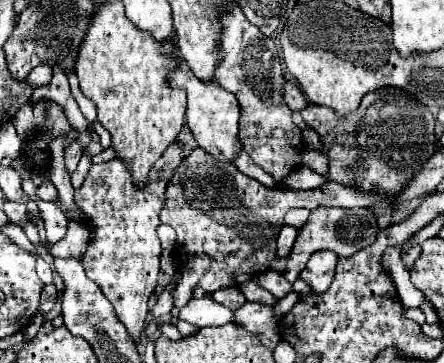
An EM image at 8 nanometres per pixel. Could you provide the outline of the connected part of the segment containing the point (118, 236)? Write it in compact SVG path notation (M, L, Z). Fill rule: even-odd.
M180 142L172 144L168 152L154 164L148 184L138 190L132 184L132 174L124 162L114 158L106 164L94 164L80 190L76 190L76 206L86 216L90 228L90 242L82 258L86 276L94 280L102 294L112 302L116 316L126 326L130 338L138 346L148 316L148 298L154 294L160 274L160 240L156 228L160 226L160 210L164 206L164 192L170 176L182 162Z

